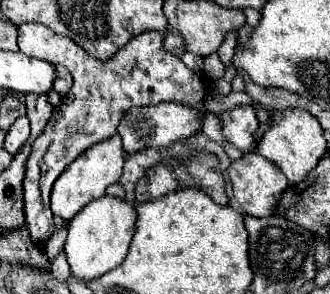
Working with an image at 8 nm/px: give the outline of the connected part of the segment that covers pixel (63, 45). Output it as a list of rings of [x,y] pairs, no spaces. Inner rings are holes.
[[[36,22],[18,26],[18,46],[24,54],[44,58],[52,64],[62,64],[74,78],[70,92],[62,98],[60,106],[54,108],[54,114],[44,132],[34,140],[32,154],[26,162],[24,214],[32,242],[36,242],[36,246],[46,244],[56,228],[50,210],[52,184],[62,174],[62,170],[86,148],[116,134],[116,126],[126,110],[136,106],[152,106],[158,102],[180,102],[198,108],[204,100],[208,92],[204,78],[198,72],[190,70],[178,56],[164,50],[162,38],[162,34],[144,32],[140,36],[134,36],[120,52],[102,62],[90,56],[70,38],[54,34],[44,24]],[[36,164],[40,166],[40,198],[36,198]]]

